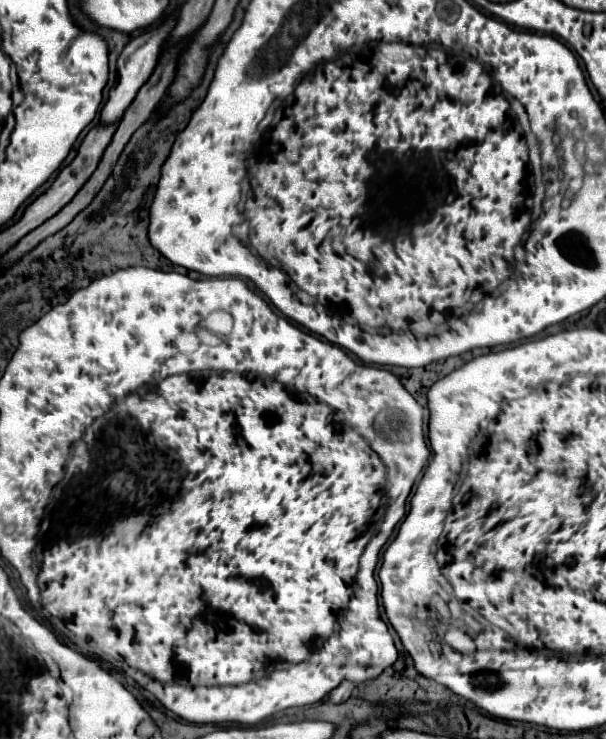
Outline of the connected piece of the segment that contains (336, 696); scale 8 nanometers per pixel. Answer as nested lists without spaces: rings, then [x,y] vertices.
[[[340,683],[340,685],[330,693],[330,701],[332,701],[332,703],[344,703],[346,699],[350,699],[354,687],[356,687],[356,683]]]

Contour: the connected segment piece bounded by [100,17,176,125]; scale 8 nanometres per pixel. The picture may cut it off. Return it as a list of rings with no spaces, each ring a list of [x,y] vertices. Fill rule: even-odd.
[[[170,17],[162,27],[152,29],[152,31],[148,31],[148,33],[144,33],[144,35],[132,39],[132,41],[124,47],[124,51],[122,51],[120,57],[118,57],[118,83],[116,83],[116,87],[110,91],[110,97],[108,97],[108,101],[106,101],[106,105],[102,107],[102,113],[100,113],[100,123],[102,123],[102,125],[114,125],[114,123],[118,123],[118,121],[122,119],[126,107],[134,101],[138,89],[140,89],[140,87],[146,83],[146,79],[152,75],[152,71],[154,71],[154,67],[156,67],[156,63],[158,63],[158,55],[160,55],[158,51],[162,51],[162,43],[164,43],[164,39],[168,37],[168,33],[172,31],[174,25],[176,25],[176,17]]]

